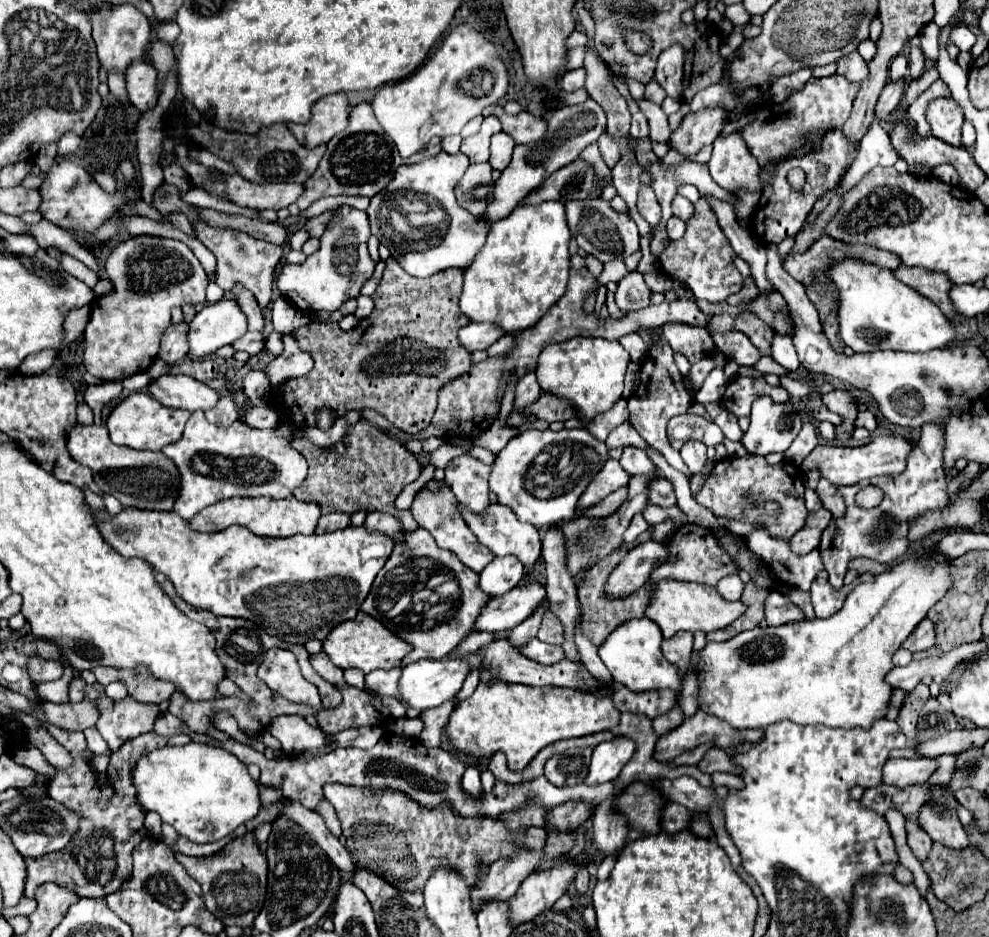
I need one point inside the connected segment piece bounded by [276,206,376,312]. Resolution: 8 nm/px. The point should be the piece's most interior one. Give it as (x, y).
(337, 272)

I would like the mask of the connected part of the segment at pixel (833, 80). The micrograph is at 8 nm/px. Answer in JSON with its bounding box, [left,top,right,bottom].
[742,74,858,166]

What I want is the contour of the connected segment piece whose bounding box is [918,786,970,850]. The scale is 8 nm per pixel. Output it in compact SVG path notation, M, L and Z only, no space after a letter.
M936 786L930 802L920 808L918 822L934 842L964 850L970 846L970 842L964 826L958 822L956 806L958 800L954 798L954 794L946 794L946 790Z

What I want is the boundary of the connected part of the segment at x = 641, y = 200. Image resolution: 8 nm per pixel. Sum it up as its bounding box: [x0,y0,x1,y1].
[638,186,662,226]

